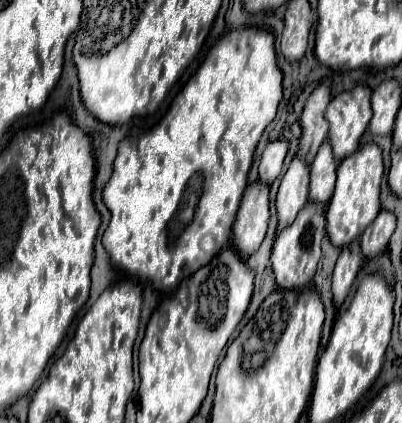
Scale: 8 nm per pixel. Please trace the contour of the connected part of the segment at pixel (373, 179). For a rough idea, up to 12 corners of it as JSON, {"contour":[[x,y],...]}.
{"contour":[[365,143],[337,167],[327,235],[351,243],[381,211],[381,149]]}

